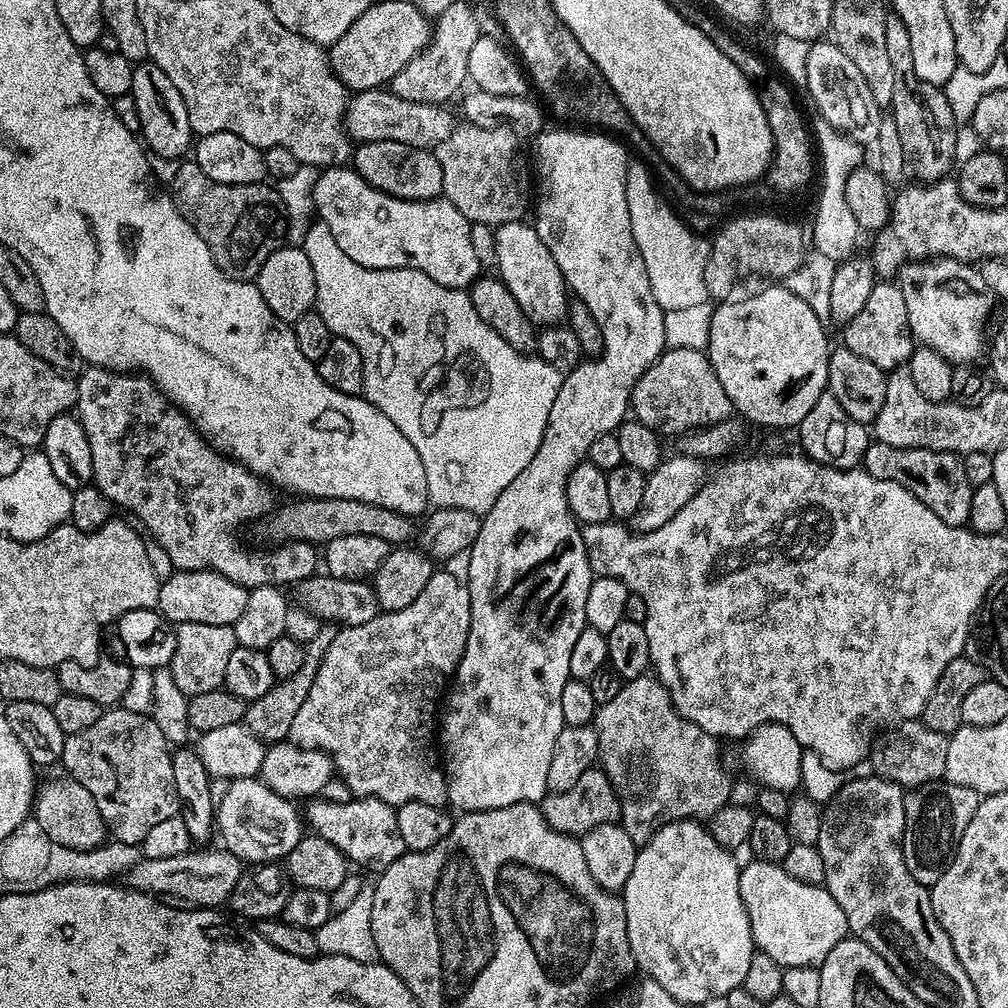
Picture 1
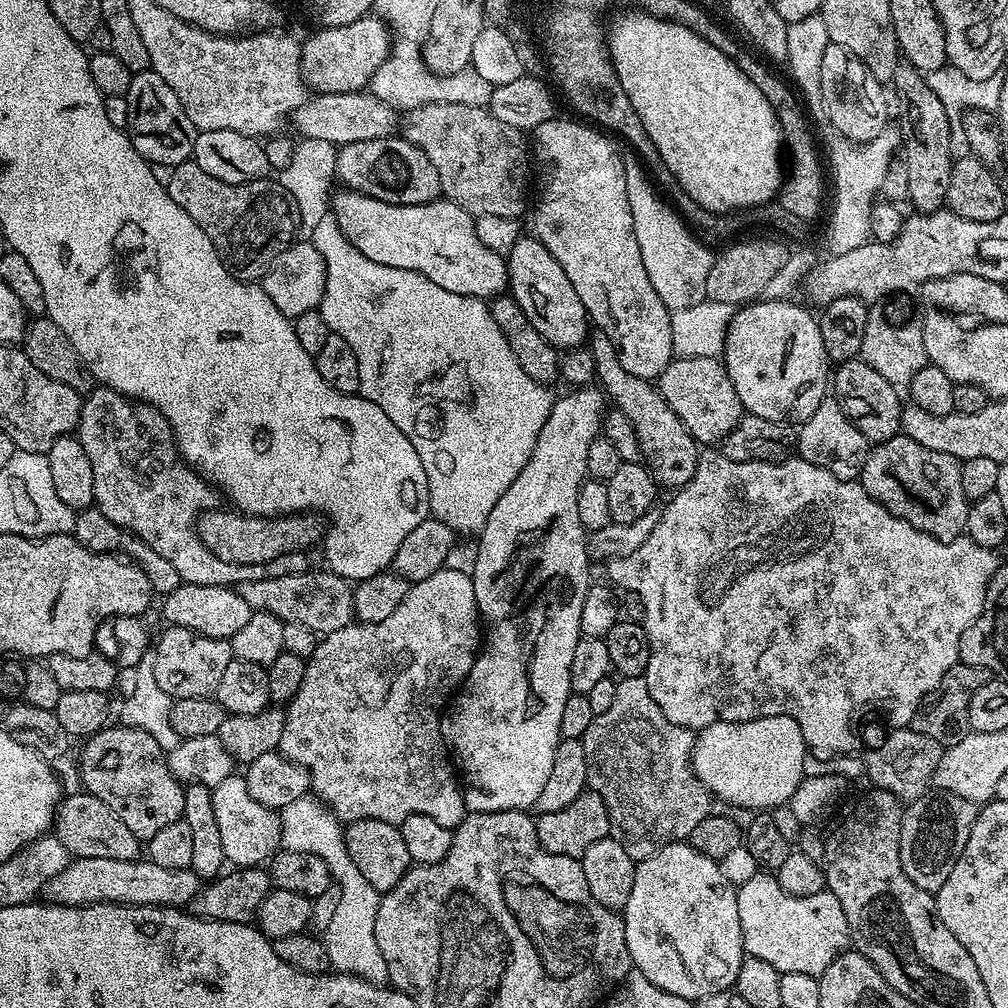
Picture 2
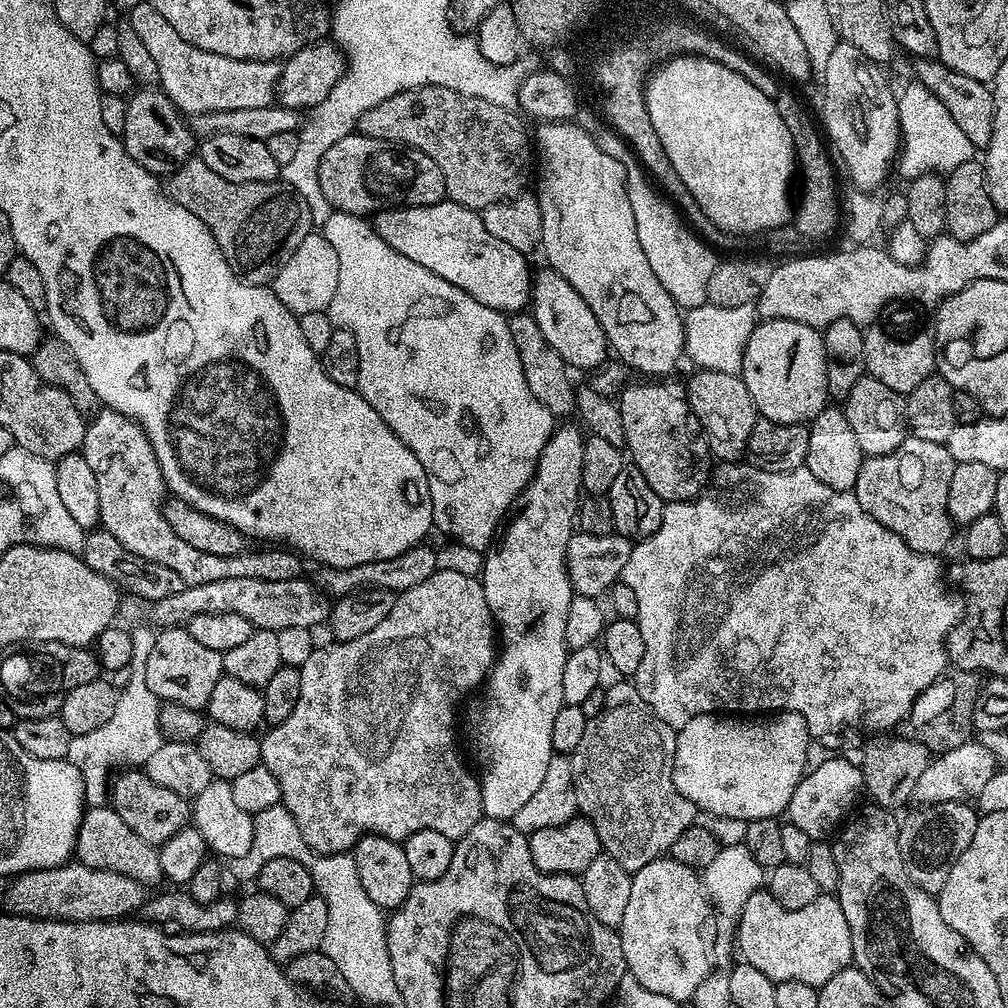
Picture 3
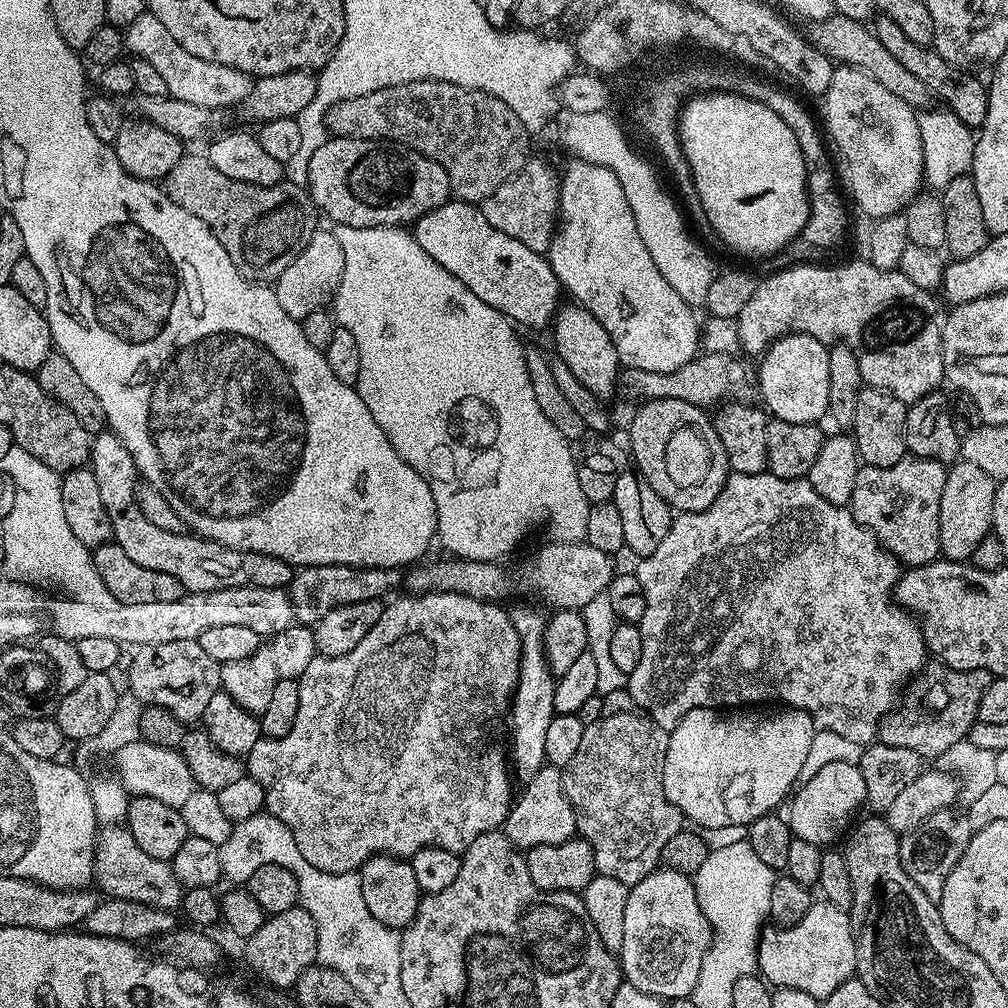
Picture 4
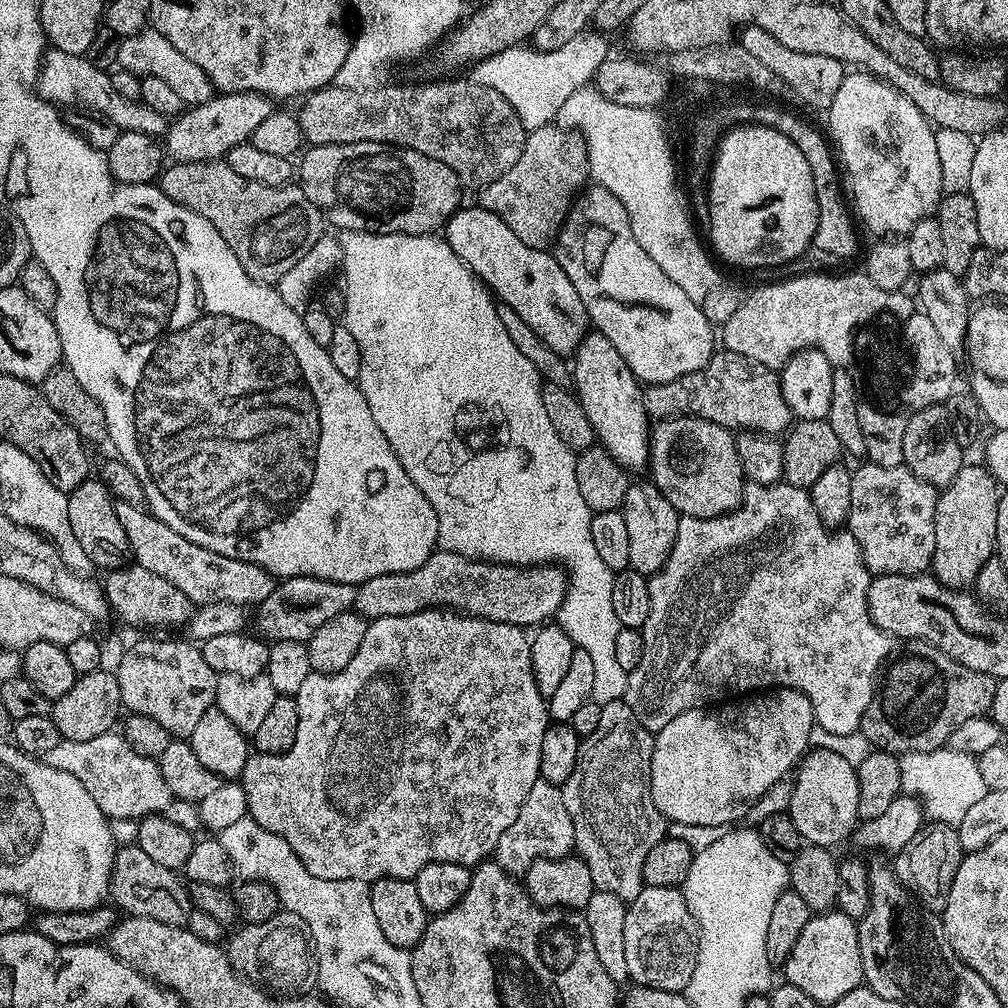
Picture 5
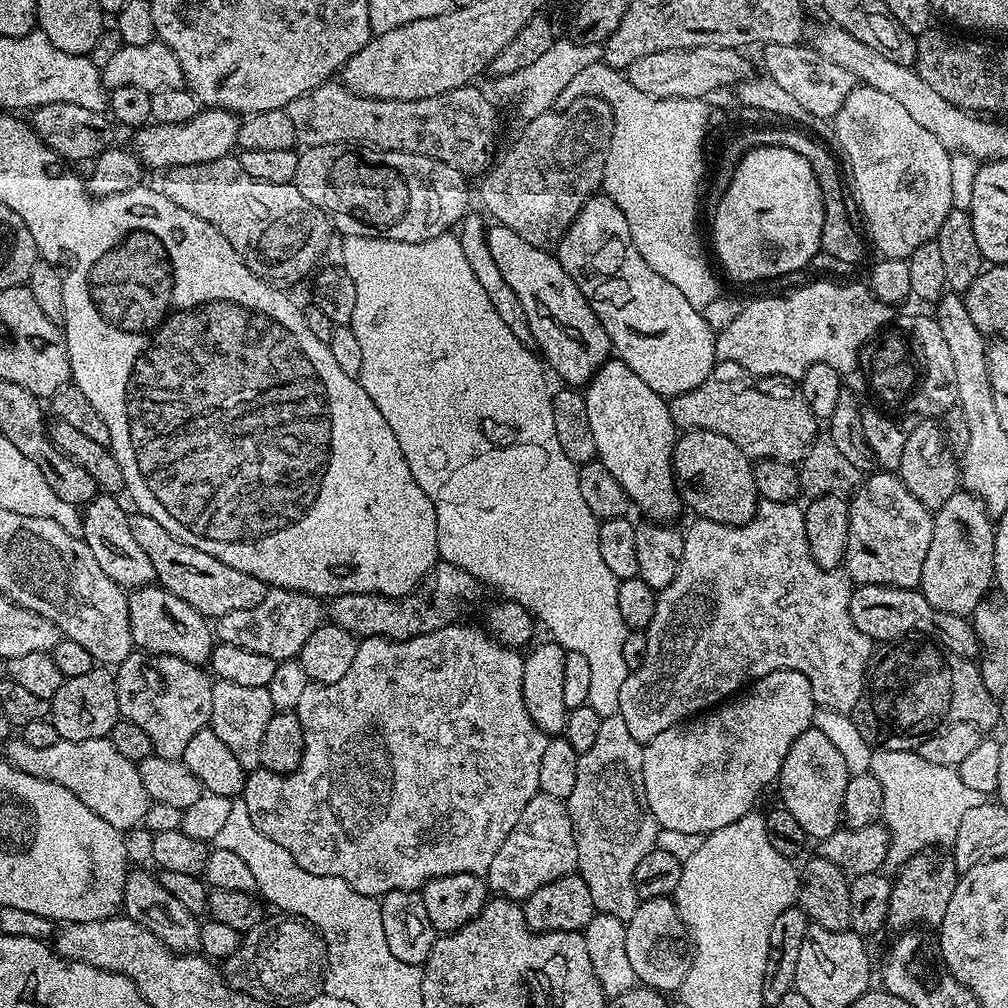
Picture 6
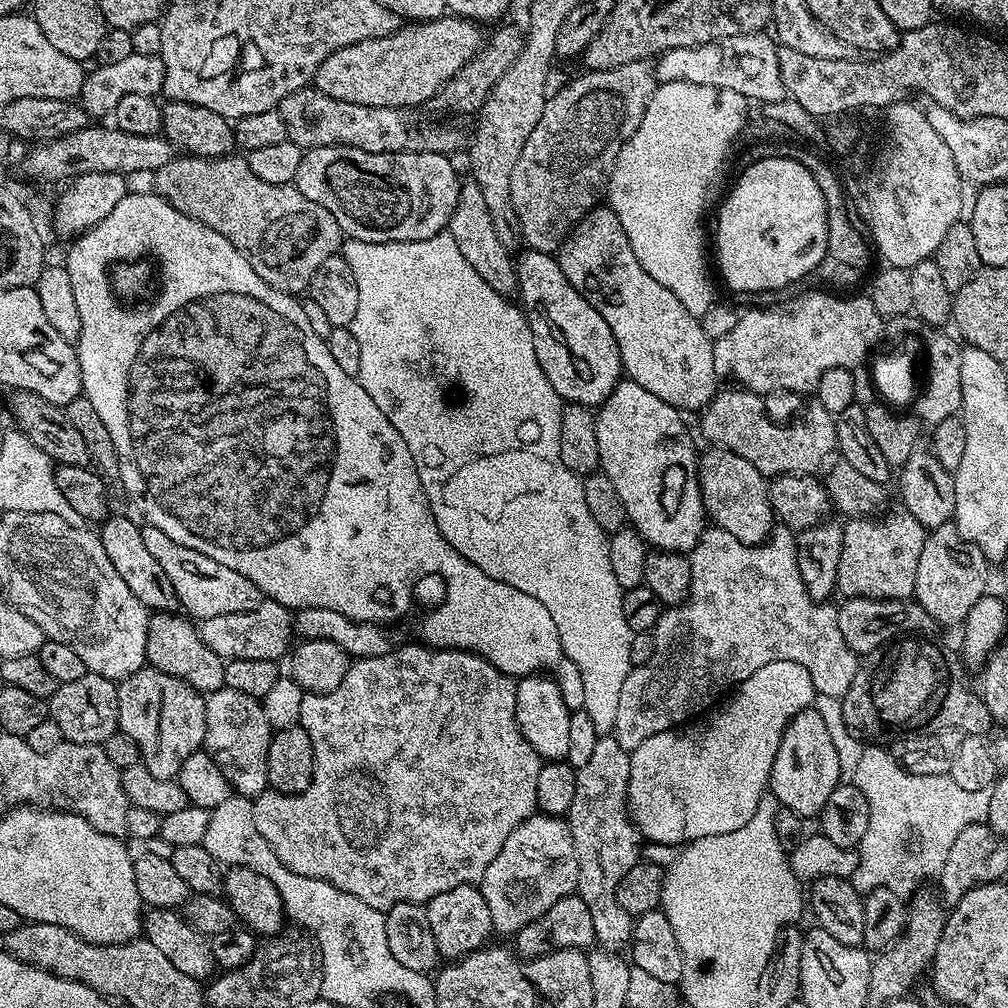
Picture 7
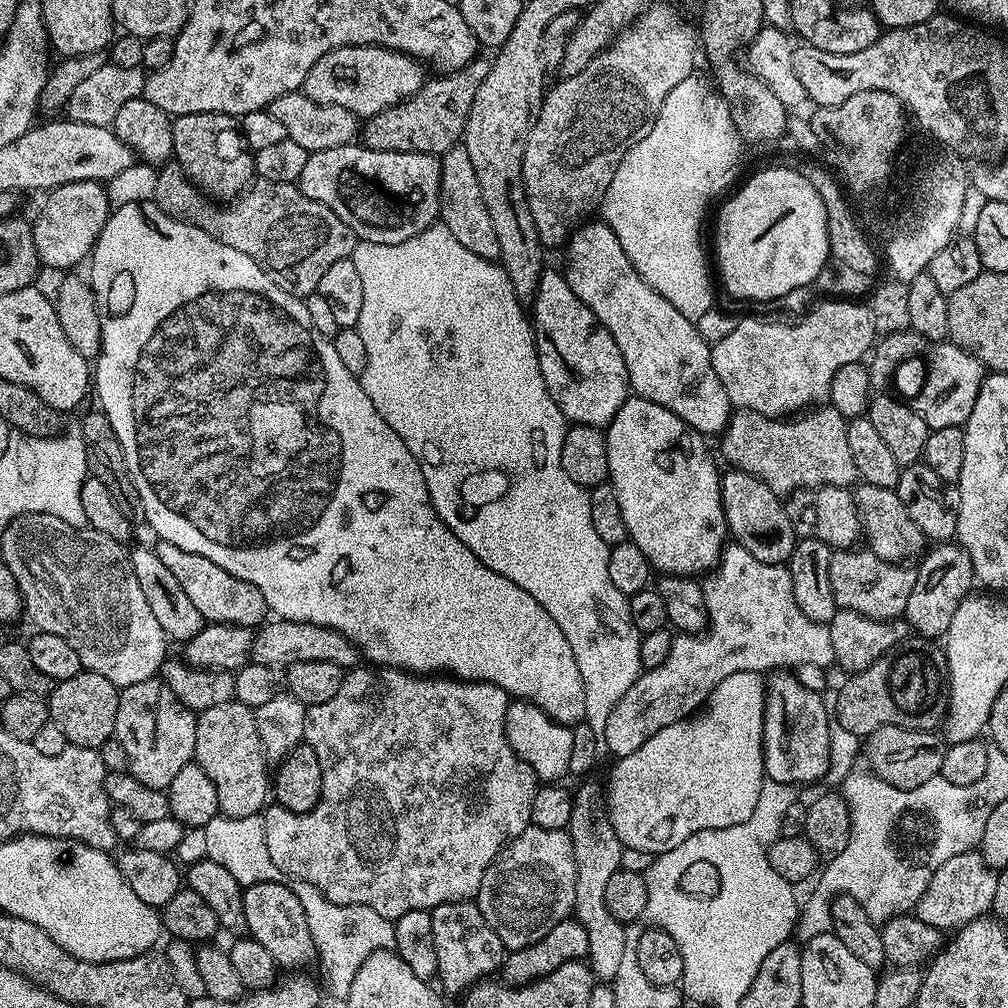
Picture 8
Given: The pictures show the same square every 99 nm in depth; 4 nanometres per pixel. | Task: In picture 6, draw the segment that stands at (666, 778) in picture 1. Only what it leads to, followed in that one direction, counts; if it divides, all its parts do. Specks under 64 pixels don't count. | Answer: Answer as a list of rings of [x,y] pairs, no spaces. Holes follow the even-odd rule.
[[[619,714],[605,715],[598,726],[598,739],[594,746],[580,753],[578,779],[574,781],[574,790],[566,802],[576,843],[576,867],[590,890],[596,911],[614,914],[614,918],[625,922],[634,914],[638,903],[634,866],[638,866],[638,862],[642,862],[642,858],[646,858],[646,854],[650,854],[658,844],[658,825],[648,808],[642,782],[643,761],[644,744],[630,734],[624,719]]]

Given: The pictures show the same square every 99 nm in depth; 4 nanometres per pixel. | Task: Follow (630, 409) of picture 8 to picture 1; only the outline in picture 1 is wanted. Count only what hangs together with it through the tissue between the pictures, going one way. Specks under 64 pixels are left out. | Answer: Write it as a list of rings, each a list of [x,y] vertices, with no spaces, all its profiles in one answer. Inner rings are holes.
[[[515,220],[499,225],[495,229],[497,262],[495,271],[501,282],[518,298],[518,306],[537,326],[556,326],[568,315],[570,289],[564,283],[564,275],[554,262],[554,254],[538,238],[535,227],[524,220]]]

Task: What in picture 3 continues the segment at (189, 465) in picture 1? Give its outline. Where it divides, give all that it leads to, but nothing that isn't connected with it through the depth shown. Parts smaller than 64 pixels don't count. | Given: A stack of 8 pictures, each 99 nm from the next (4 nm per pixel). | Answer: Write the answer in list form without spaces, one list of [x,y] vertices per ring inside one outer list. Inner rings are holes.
[[[101,407],[100,413],[87,421],[82,451],[98,482],[98,510],[103,531],[114,534],[114,538],[126,546],[130,556],[146,558],[158,562],[158,566],[174,570],[185,585],[218,582],[221,578],[262,578],[266,582],[301,579],[302,560],[292,550],[248,550],[242,556],[215,556],[194,550],[190,542],[182,542],[164,518],[164,475],[150,446],[150,438],[146,438],[140,423],[126,418],[126,414]]]

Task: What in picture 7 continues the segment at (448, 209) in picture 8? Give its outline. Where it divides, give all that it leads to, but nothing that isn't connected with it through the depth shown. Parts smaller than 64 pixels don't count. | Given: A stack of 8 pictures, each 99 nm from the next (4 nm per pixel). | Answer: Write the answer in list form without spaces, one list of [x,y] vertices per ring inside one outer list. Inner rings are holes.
[[[474,182],[461,183],[458,194],[458,206],[454,206],[454,214],[450,218],[447,232],[454,238],[462,258],[478,270],[486,286],[498,290],[498,294],[512,298],[517,295],[516,265],[513,253],[498,238],[498,230],[494,230],[494,218],[490,218],[490,206],[486,206],[486,198],[482,198],[482,190]]]

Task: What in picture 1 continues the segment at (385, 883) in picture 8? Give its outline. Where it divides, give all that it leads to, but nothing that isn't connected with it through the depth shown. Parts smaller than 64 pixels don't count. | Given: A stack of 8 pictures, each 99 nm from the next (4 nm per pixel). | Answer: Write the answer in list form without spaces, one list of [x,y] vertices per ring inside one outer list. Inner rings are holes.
[[[443,570],[433,571],[430,582],[426,582],[426,587],[422,589],[422,594],[418,594],[418,598],[414,598],[414,602],[410,602],[410,606],[405,606],[403,610],[381,611],[380,615],[374,617],[370,622],[362,622],[362,626],[341,627],[337,631],[330,650],[326,650],[326,654],[321,658],[318,674],[314,674],[314,686],[310,686],[310,694],[306,698],[306,702],[302,702],[301,708],[298,709],[298,714],[294,718],[294,726],[290,726],[292,743],[297,744],[300,748],[313,748],[330,756],[335,775],[343,780],[353,797],[373,796],[393,806],[399,806],[406,802],[426,802],[432,806],[443,805],[448,799],[448,787],[446,786],[442,760],[438,755],[437,745],[434,743],[438,736],[436,703],[439,700],[441,703],[450,681],[455,677],[456,667],[466,650],[466,638],[469,634],[470,594],[467,583],[454,578],[454,574]]]

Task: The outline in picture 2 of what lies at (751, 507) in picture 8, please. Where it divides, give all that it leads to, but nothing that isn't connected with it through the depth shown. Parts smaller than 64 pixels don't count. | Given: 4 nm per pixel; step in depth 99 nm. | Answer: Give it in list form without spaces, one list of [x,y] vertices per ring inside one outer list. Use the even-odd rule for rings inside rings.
[[[596,330],[591,333],[586,347],[594,358],[594,366],[599,383],[604,383],[604,392],[613,400],[615,407],[634,425],[634,434],[638,434],[642,463],[652,475],[661,489],[679,490],[694,478],[694,470],[698,466],[700,452],[696,440],[686,430],[682,418],[670,410],[670,406],[662,398],[659,387],[655,383],[630,374],[620,365],[616,357],[616,348],[605,332]]]

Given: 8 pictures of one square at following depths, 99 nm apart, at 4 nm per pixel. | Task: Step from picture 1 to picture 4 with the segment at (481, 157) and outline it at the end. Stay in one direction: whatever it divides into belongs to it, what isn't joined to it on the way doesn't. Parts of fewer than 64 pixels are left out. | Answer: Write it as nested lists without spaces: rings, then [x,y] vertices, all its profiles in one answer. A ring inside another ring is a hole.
[[[445,80],[406,82],[402,86],[390,86],[386,90],[374,90],[370,94],[362,94],[358,98],[348,98],[342,102],[338,102],[328,111],[326,123],[329,133],[332,136],[345,136],[346,138],[354,138],[355,140],[382,140],[401,144],[404,148],[414,150],[418,154],[422,154],[426,158],[438,162],[438,166],[442,166],[442,170],[446,170],[446,174],[450,178],[452,196],[457,200],[464,200],[467,204],[475,204],[477,206],[483,204],[486,198],[490,198],[490,194],[494,194],[494,190],[498,190],[498,186],[502,186],[506,181],[518,175],[528,165],[530,159],[530,153],[528,153],[530,134],[526,130],[526,126],[522,126],[522,122],[518,122],[518,114],[514,114],[514,110],[510,110],[510,106],[506,106],[506,102],[502,102],[485,92],[479,92],[473,88],[463,88],[454,82],[446,82]]]

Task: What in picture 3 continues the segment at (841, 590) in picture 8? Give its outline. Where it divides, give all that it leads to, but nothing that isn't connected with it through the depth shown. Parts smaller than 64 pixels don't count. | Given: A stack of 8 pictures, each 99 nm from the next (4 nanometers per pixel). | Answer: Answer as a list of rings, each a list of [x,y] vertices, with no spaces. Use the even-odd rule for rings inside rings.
[[[905,435],[902,446],[890,454],[869,456],[858,470],[854,489],[858,506],[882,522],[886,530],[894,530],[910,550],[918,554],[939,557],[952,540],[952,512],[948,509],[950,478],[954,478],[957,463],[947,443],[926,442],[926,438]]]

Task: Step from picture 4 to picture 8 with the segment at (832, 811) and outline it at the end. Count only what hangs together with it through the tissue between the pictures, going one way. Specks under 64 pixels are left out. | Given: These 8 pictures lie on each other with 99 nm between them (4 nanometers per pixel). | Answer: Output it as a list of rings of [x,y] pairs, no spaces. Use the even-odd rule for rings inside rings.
[[[776,670],[767,677],[764,689],[764,775],[773,785],[801,786],[827,777],[834,735],[830,708],[824,705],[824,698],[821,693],[802,686],[799,675],[791,671]]]

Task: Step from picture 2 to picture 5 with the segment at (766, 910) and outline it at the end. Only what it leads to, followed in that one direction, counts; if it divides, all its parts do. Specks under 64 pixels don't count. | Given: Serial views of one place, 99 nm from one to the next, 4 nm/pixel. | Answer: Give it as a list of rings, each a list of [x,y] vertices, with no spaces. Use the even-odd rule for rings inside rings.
[[[829,910],[813,915],[810,922],[806,922],[806,930],[798,937],[798,942],[794,942],[794,948],[782,965],[784,972],[783,979],[789,984],[798,986],[802,994],[810,994],[810,998],[818,1006],[831,1006],[838,1002],[845,994],[850,994],[850,990],[861,987],[864,979],[862,970],[862,954],[858,946],[858,924],[839,910]]]

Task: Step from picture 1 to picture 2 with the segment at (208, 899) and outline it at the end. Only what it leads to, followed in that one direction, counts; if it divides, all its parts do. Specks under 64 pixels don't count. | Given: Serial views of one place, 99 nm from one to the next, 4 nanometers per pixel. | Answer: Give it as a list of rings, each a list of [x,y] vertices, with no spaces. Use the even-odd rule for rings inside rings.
[[[72,858],[66,870],[46,882],[43,895],[51,903],[80,908],[83,904],[155,904],[166,908],[183,909],[191,905],[194,894],[202,889],[201,877],[191,868],[165,870],[154,866],[147,858],[119,860],[118,858]]]

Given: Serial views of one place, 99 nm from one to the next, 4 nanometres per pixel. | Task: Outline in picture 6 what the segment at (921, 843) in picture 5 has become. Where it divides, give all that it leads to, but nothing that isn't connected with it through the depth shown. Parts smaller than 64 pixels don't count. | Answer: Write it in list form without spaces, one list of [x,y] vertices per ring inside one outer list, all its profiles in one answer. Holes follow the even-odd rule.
[[[951,851],[919,852],[911,856],[904,864],[899,865],[897,872],[900,873],[892,880],[888,924],[896,927],[896,930],[904,930],[909,926],[928,926],[924,924],[939,926],[942,918],[946,918],[946,910],[958,879],[956,859],[953,858]]]

